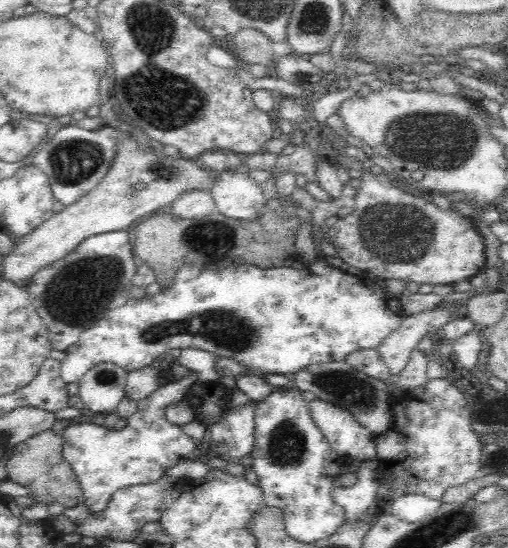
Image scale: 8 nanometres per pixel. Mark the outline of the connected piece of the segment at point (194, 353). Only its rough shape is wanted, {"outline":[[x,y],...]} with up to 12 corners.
{"outline":[[201,349],[178,353],[201,386],[218,380],[220,356]]}

